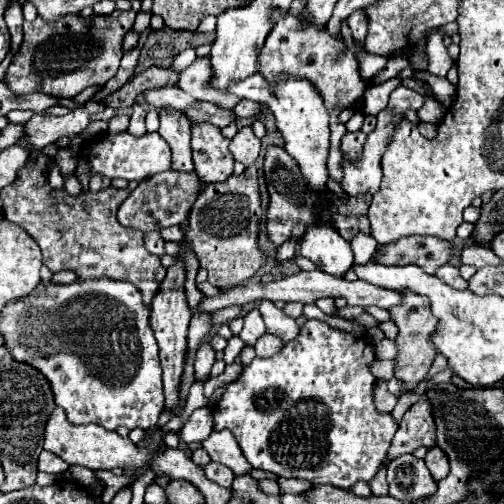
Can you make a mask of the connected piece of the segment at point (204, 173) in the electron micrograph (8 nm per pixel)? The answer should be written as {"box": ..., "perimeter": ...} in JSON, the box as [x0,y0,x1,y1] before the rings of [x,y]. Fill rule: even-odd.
{"box":[192,122,234,182],"perimeter":[[[210,122],[192,124],[192,158],[198,176],[204,182],[224,182],[234,168],[234,158],[228,150],[230,140]]]}

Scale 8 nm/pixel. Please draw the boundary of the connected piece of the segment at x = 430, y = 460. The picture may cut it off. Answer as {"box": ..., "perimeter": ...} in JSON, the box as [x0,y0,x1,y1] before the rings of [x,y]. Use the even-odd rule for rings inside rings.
{"box":[424,446,448,482],"perimeter":[[[434,446],[434,448],[428,450],[424,462],[426,462],[426,466],[432,472],[432,476],[434,476],[436,482],[448,476],[448,458],[446,458],[446,454],[438,446]]]}

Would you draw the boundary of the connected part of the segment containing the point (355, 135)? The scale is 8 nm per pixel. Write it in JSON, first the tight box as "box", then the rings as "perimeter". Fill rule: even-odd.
{"box":[340,132,366,162],"perimeter":[[[346,132],[346,136],[342,138],[342,144],[340,144],[342,154],[348,156],[348,160],[352,160],[352,162],[360,160],[364,140],[366,140],[364,132]]]}

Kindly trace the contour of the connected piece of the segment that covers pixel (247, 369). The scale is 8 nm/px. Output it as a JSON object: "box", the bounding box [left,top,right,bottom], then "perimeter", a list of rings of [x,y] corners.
{"box":[214,320,398,490],"perimeter":[[[308,320],[300,328],[300,334],[284,344],[278,354],[266,360],[254,358],[244,366],[238,380],[226,386],[226,392],[214,406],[214,430],[228,428],[252,468],[272,472],[280,478],[332,484],[342,490],[350,490],[358,480],[370,482],[382,466],[398,428],[390,412],[382,414],[376,410],[376,378],[370,370],[374,362],[374,346],[366,338],[332,328],[322,320]]]}

